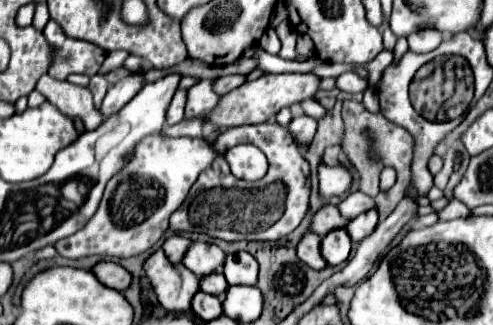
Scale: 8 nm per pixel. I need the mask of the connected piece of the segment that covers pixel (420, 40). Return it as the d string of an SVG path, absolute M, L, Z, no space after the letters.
M426 27L426 29L420 29L412 35L408 35L408 45L412 51L416 53L426 53L426 51L432 51L440 45L442 41L442 33L436 31L434 27Z

